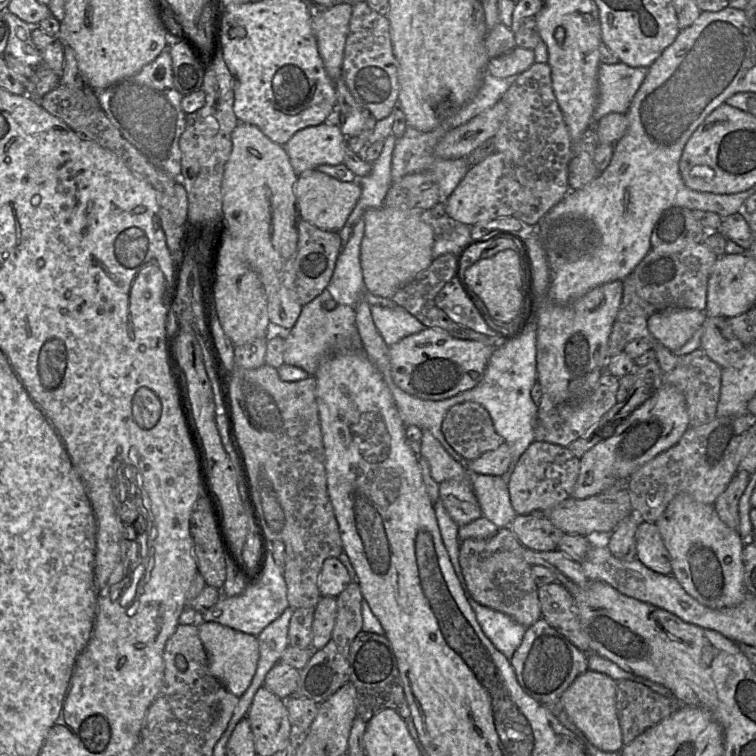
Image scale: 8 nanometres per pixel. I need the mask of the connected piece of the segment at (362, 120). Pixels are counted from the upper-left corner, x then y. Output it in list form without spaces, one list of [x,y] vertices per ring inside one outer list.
[[[342,75],[335,82],[336,105],[339,106],[339,127],[345,137],[357,136],[366,141],[376,120],[370,112],[356,102],[347,88]]]

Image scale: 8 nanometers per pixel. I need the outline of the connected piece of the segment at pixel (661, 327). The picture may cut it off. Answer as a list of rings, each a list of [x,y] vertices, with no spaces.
[[[673,307],[650,315],[647,327],[654,339],[671,352],[675,352],[692,338],[705,319],[705,312]]]

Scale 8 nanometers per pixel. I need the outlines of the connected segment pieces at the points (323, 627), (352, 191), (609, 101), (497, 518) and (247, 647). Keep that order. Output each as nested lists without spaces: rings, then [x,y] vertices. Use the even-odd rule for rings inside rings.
[[[321,596],[314,609],[312,648],[319,650],[331,639],[337,617],[337,597]]]
[[[308,170],[297,176],[295,196],[301,219],[332,232],[339,232],[354,209],[361,194],[361,187],[352,182],[341,182],[318,170]]]
[[[622,62],[601,63],[598,69],[598,101],[593,113],[593,125],[609,113],[625,114],[642,85],[648,68],[633,68]]]
[[[470,469],[468,477],[482,516],[492,521],[498,528],[509,527],[517,514],[511,504],[505,480],[501,476],[479,474]]]
[[[203,622],[198,627],[211,674],[231,693],[240,697],[247,690],[257,669],[259,644],[257,636],[246,634],[217,622]]]

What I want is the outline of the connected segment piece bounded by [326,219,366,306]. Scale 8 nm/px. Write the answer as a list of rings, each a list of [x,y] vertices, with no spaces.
[[[359,219],[348,242],[342,247],[331,280],[326,287],[338,305],[355,306],[366,291],[360,261],[365,224]]]

